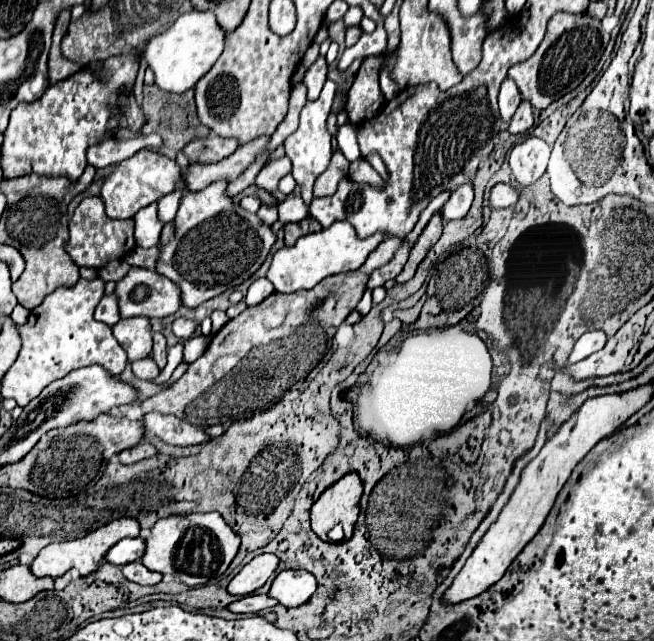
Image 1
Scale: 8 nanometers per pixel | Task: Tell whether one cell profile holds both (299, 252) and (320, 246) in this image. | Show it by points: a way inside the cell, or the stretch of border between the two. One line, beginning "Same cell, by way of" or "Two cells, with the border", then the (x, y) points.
Same cell, by way of (309, 246)

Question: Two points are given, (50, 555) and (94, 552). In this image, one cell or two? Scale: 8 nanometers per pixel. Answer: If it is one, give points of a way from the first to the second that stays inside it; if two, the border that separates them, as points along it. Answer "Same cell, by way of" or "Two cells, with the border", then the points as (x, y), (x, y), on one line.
Same cell, by way of (72, 554)

